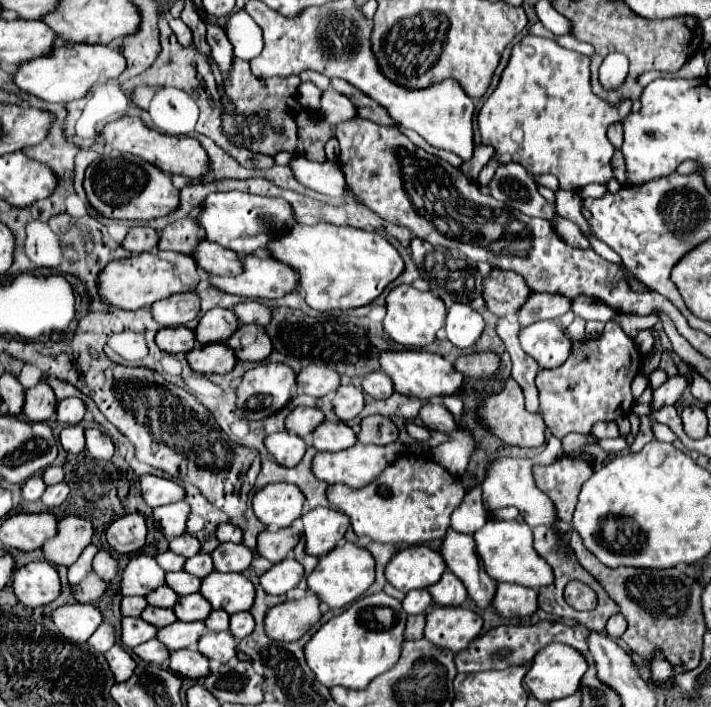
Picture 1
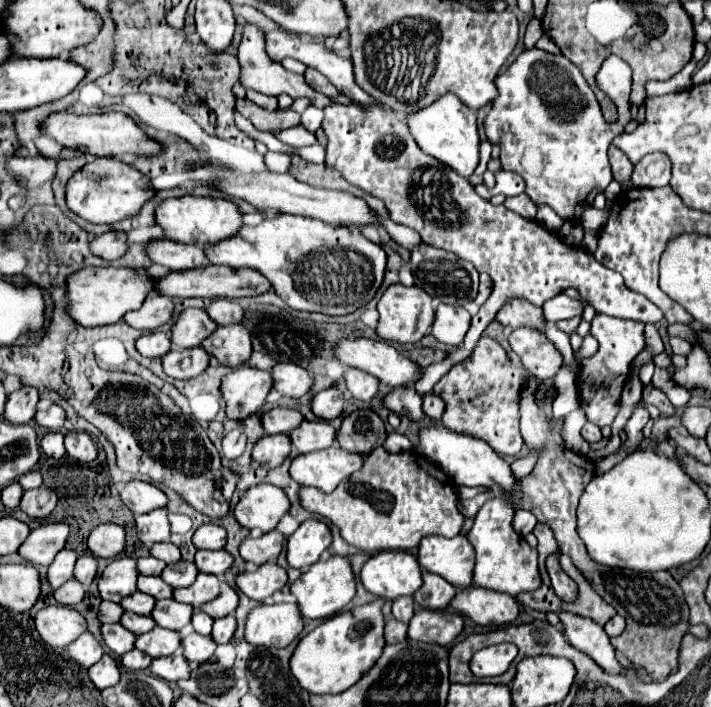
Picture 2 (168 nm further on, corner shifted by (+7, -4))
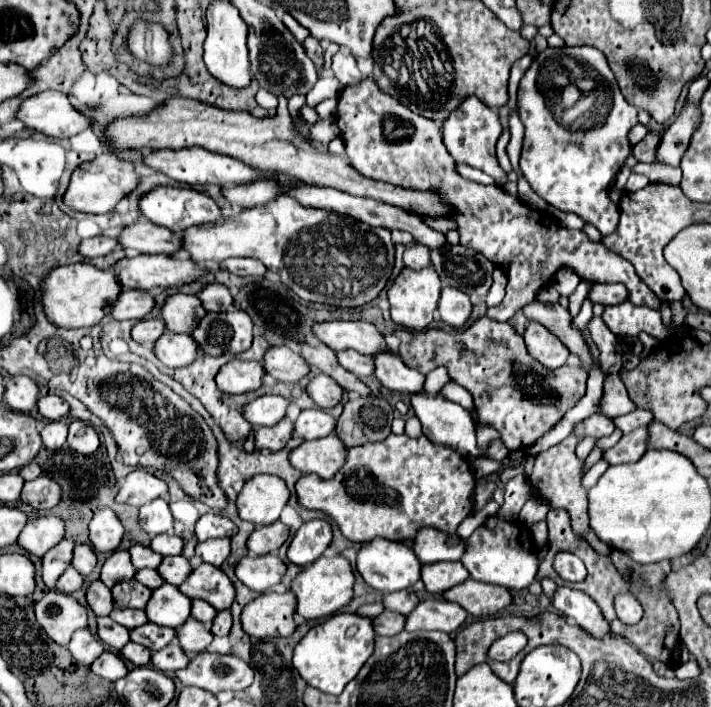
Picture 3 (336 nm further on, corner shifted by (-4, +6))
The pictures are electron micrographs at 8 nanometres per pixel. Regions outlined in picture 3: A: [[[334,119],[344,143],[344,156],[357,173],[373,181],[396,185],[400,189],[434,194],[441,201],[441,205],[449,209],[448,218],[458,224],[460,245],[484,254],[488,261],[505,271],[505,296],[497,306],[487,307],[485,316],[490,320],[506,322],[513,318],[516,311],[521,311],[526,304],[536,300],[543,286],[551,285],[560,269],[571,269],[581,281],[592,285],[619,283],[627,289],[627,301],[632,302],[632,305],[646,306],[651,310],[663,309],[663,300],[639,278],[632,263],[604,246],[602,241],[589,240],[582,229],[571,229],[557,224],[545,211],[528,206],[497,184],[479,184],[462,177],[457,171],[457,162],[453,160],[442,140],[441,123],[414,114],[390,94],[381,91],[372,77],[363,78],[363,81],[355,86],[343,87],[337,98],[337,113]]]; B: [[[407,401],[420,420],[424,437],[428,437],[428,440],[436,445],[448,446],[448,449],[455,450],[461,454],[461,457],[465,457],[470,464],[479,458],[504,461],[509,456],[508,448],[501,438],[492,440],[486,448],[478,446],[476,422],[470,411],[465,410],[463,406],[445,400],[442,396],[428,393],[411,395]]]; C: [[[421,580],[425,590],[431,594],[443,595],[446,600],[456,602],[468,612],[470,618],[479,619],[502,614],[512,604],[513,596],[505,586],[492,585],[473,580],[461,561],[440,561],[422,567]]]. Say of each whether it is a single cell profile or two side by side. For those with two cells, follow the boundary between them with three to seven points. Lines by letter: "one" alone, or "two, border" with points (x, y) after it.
A: one
B: one
C: two, border (470, 578), (454, 585), (442, 594)

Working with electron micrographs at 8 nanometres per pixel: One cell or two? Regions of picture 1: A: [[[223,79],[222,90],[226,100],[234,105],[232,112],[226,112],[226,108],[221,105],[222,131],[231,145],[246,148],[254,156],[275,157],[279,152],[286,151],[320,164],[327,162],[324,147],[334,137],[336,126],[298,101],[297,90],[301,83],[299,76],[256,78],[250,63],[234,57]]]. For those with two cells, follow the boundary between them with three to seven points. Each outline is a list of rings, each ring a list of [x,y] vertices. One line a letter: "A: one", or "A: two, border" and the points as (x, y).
A: one

